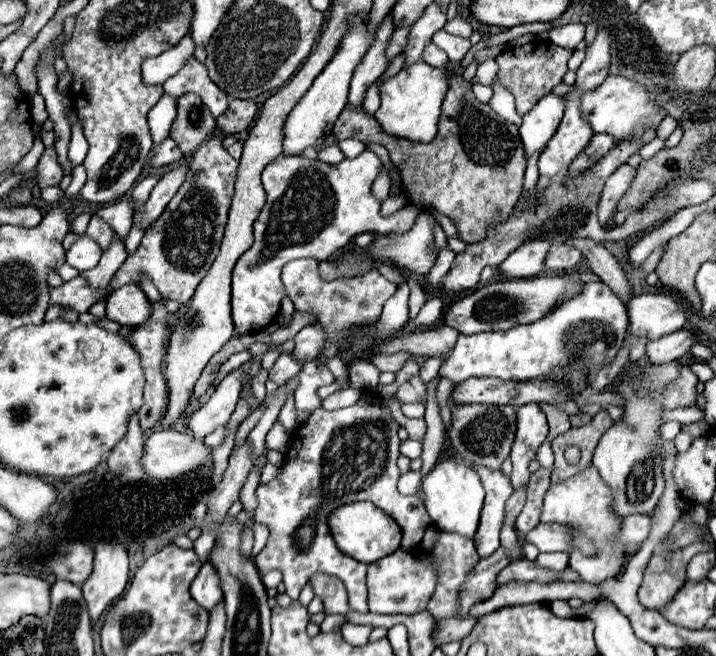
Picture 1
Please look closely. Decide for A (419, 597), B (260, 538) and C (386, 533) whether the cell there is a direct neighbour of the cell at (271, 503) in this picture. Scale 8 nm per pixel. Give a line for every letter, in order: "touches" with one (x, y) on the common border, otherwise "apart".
A: touches (366, 588)
B: touches (268, 534)
C: touches (374, 505)

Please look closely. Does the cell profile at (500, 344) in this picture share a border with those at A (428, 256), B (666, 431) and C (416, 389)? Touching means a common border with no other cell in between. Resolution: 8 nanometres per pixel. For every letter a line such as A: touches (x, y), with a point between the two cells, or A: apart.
A: apart
B: apart
C: apart

